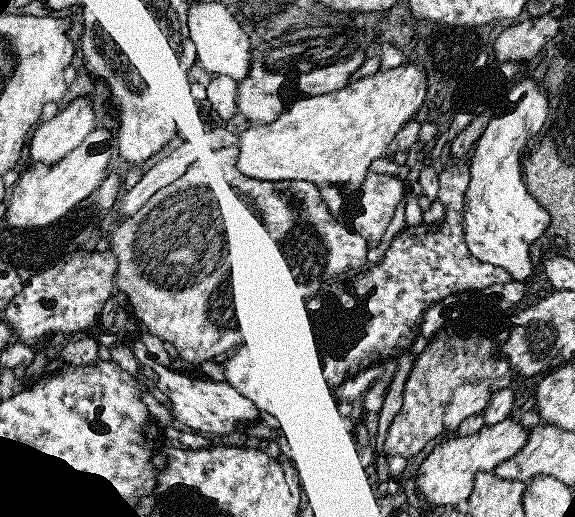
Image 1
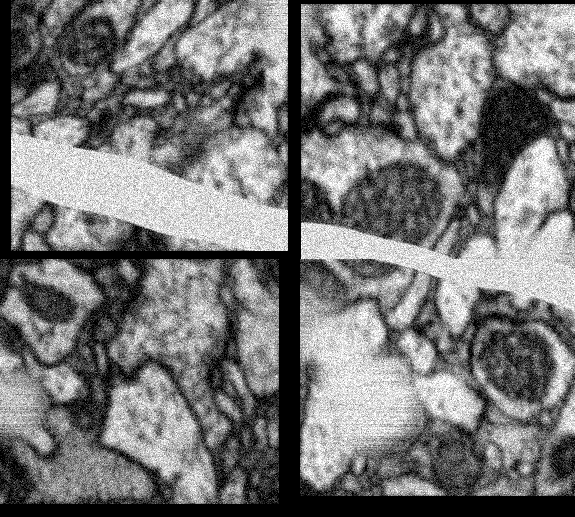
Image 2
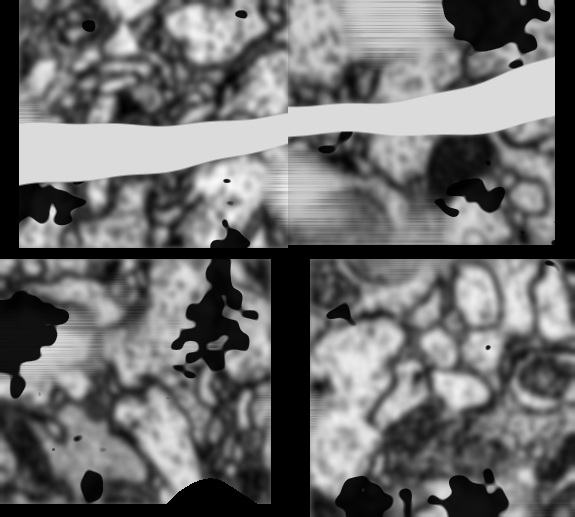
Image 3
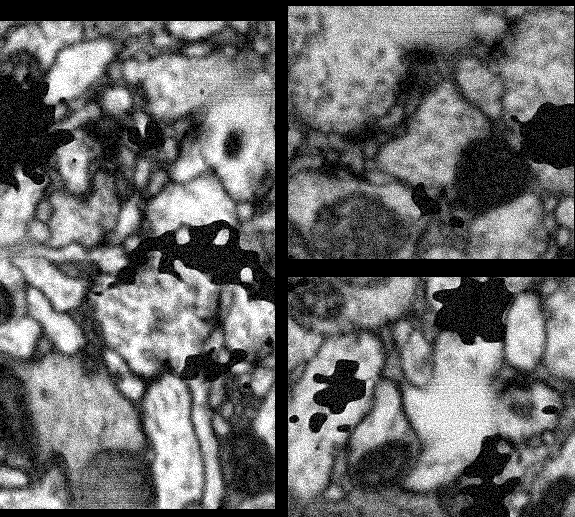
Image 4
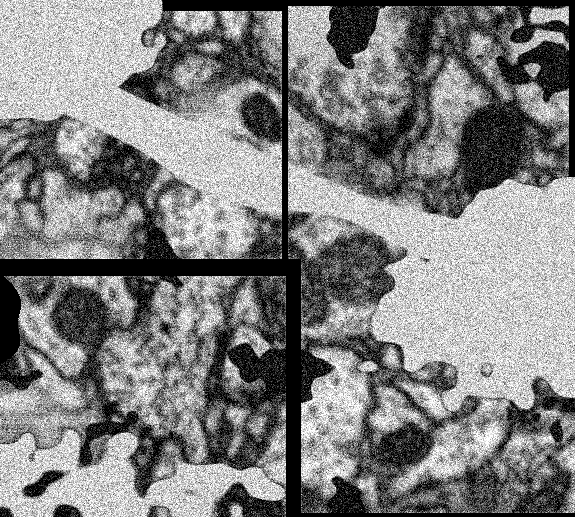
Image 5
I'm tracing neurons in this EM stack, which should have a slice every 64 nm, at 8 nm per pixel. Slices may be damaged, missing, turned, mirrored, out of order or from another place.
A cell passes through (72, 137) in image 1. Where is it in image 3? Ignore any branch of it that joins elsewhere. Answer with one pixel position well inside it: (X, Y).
(553, 299)

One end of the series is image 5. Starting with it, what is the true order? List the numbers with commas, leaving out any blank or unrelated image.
5, 4, 3, 2, 1

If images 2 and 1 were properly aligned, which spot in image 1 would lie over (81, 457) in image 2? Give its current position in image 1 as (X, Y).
(572, 221)

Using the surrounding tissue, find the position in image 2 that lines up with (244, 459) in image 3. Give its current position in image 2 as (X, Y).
(259, 474)

